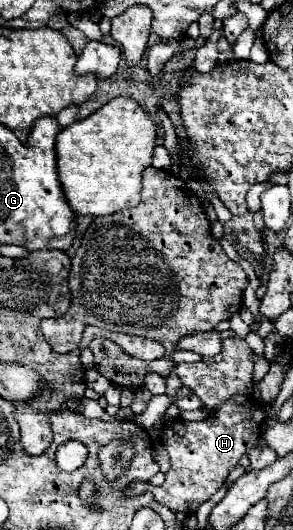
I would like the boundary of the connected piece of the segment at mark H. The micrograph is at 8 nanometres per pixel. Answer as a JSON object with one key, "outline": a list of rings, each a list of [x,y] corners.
{"outline":[[[236,394],[228,402],[224,402],[214,414],[200,422],[174,420],[172,426],[162,428],[162,446],[170,456],[170,470],[166,472],[166,480],[162,486],[152,486],[150,482],[132,482],[124,496],[138,496],[144,492],[152,492],[154,498],[168,506],[174,512],[196,512],[196,508],[210,500],[224,484],[230,470],[234,470],[244,454],[256,446],[260,436],[260,424],[264,420],[262,406],[246,394]]]}

